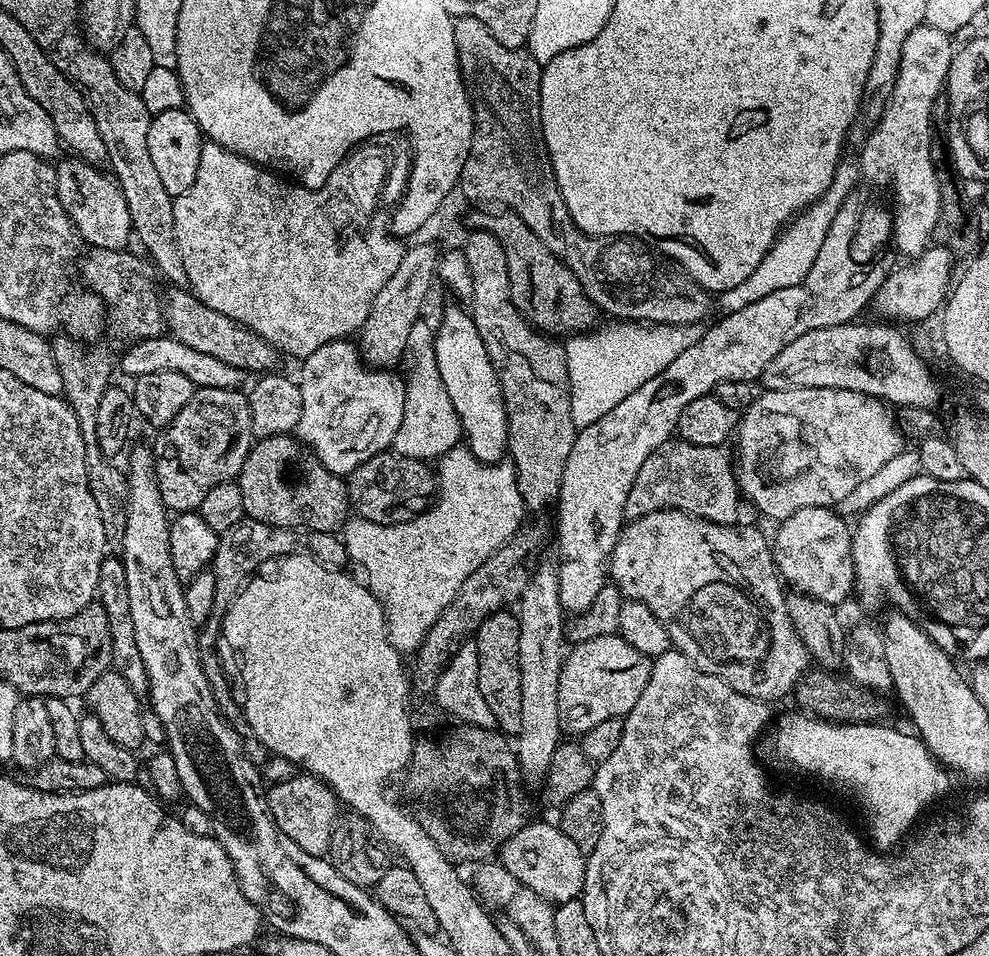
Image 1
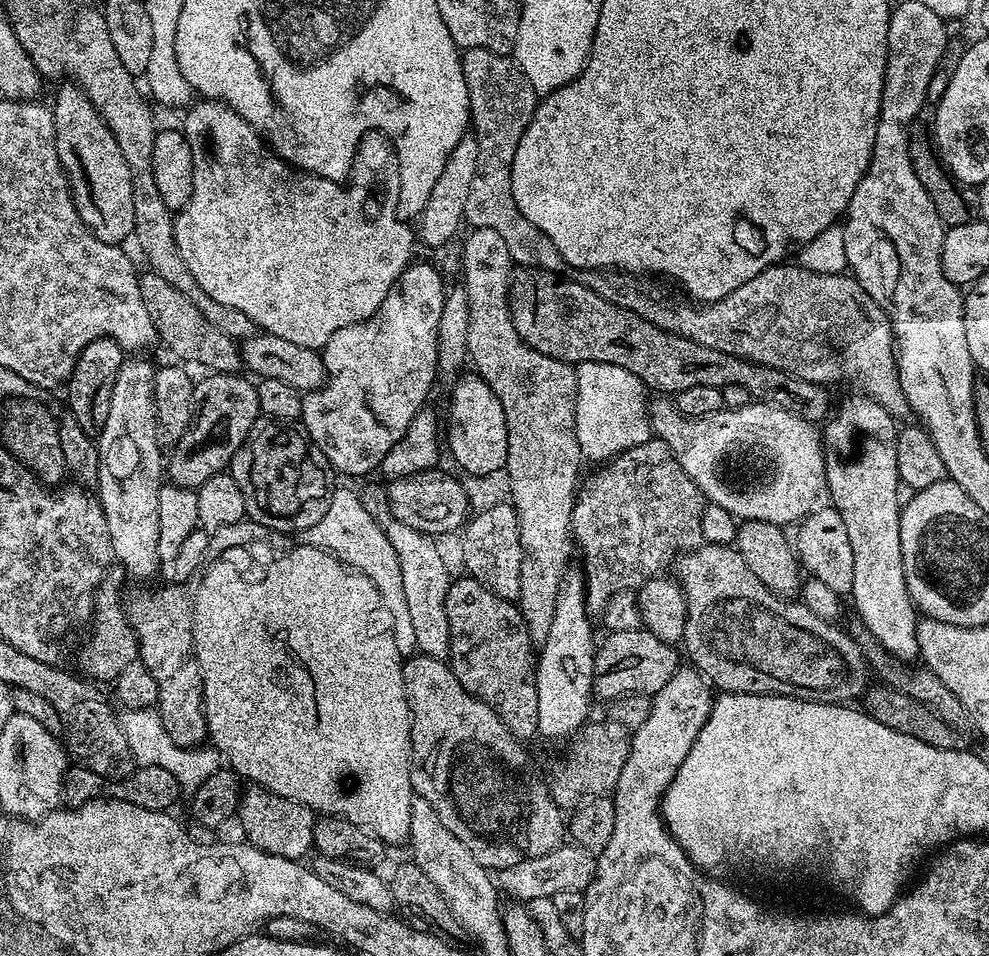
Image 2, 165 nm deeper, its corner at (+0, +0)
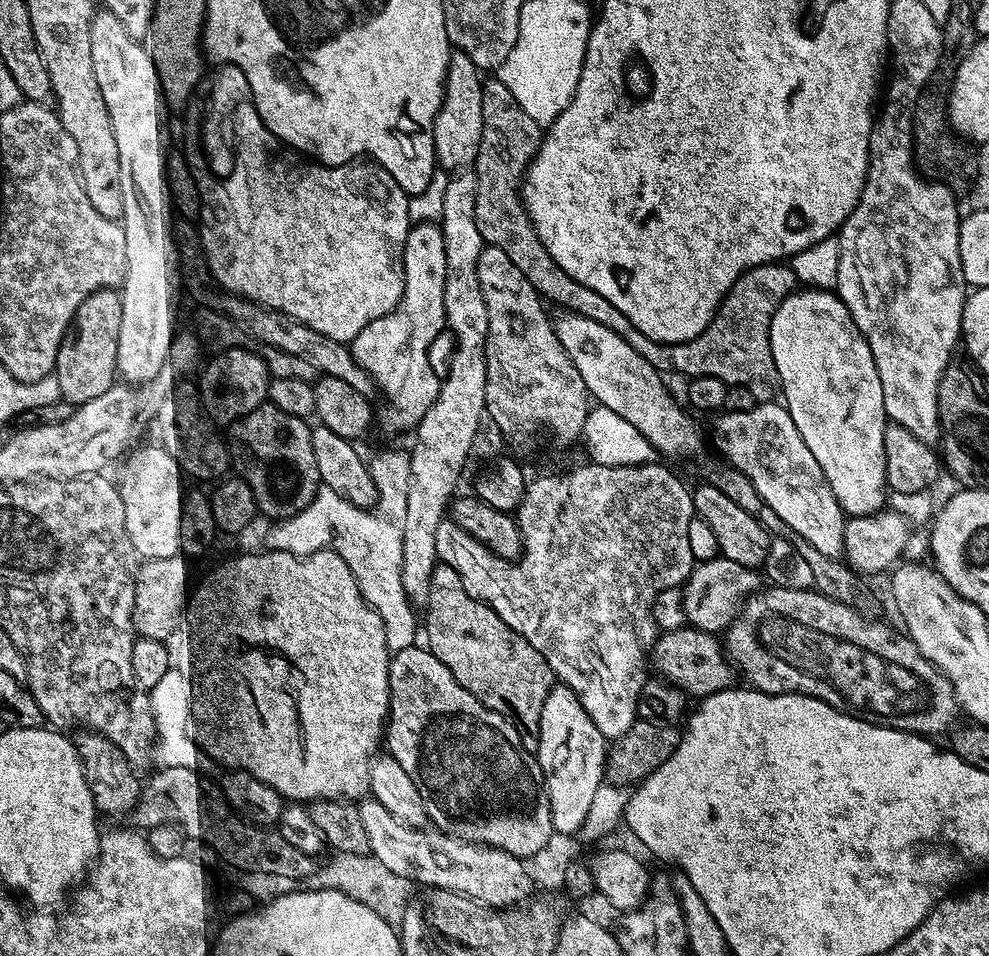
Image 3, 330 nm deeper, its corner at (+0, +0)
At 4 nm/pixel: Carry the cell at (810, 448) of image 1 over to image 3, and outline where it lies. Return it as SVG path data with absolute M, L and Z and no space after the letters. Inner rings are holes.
M561 311L560 317L555 317L554 327L558 334L558 342L562 342L562 350L574 362L578 374L582 374L582 382L586 382L586 390L589 397L599 407L606 410L614 410L614 414L626 418L646 442L655 446L657 453L663 456L692 456L700 448L700 428L676 405L674 397L668 393L668 388L664 385L661 373L651 364L626 338L622 338L614 330L602 326L602 322L594 322L594 318L579 316L577 312Z

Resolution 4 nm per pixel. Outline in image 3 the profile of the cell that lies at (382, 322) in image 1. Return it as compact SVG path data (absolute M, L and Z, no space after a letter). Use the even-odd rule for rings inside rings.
M453 51L448 60L444 79L442 106L434 118L434 150L436 162L441 169L468 170L475 165L478 146L482 142L482 90L484 80L482 70L466 58L466 54Z

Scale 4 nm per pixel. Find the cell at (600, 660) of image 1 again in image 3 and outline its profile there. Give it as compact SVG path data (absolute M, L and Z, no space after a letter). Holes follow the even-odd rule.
M685 626L665 632L657 639L650 653L650 664L669 684L676 685L689 697L703 698L718 694L733 687L734 669L722 647L721 641L711 632L703 632L691 626Z

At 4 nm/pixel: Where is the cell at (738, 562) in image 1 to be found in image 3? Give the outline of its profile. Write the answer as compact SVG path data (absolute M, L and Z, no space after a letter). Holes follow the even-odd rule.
M775 586L765 587L757 591L744 601L732 623L728 625L722 636L722 647L735 671L745 676L747 683L755 688L758 692L765 692L768 696L777 696L778 694L802 694L803 696L813 696L822 702L826 702L832 708L839 712L849 712L851 716L857 716L859 720L869 720L872 724L881 724L883 728L897 728L903 732L913 732L916 736L926 736L929 738L940 738L944 731L957 723L956 712L958 716L958 705L956 695L952 689L952 683L939 672L936 667L929 662L914 646L914 642L903 631L895 632L892 628L887 628L881 621L876 618L861 616L860 613L853 610L837 600L826 598L823 594L815 590L803 588L802 590L786 590Z

